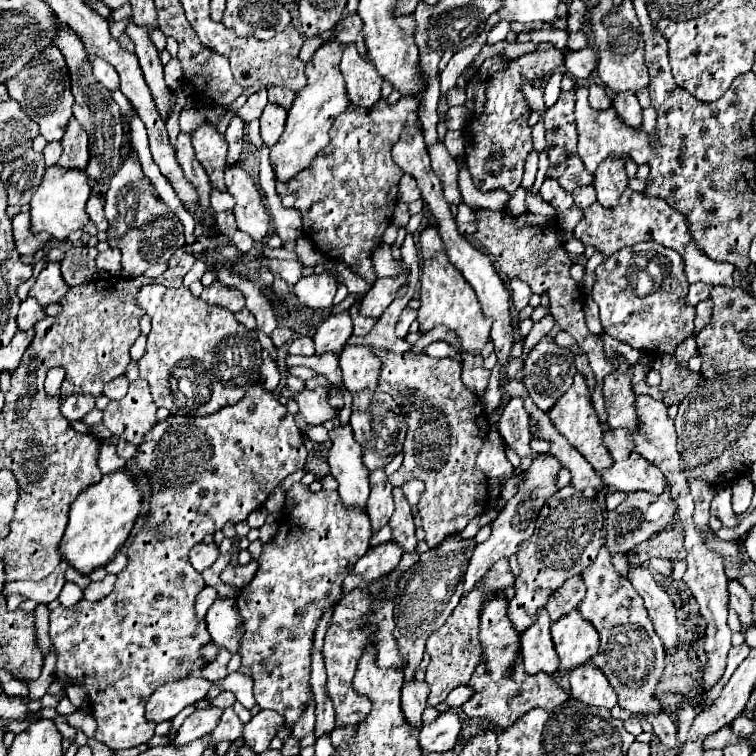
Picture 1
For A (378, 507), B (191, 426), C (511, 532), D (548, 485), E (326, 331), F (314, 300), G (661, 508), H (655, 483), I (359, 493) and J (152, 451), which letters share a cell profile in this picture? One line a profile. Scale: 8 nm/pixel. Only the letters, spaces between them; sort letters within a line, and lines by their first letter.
A
B J
C D
E
F
G
H
I

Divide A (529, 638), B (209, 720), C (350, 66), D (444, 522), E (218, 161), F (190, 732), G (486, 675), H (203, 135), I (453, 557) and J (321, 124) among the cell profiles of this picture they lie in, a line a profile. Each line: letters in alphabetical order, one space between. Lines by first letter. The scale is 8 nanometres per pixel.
A
B F
C
D
E H
G
I
J

